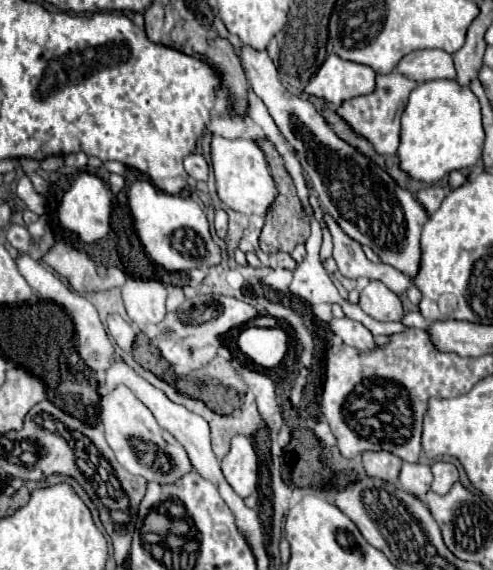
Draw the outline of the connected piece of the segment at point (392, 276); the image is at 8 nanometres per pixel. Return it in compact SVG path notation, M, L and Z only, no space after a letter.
M321 205L323 211L323 221L333 237L333 259L337 261L339 273L349 277L349 279L379 279L391 291L397 295L405 293L407 287L411 287L411 281L395 267L387 263L373 263L365 257L363 249L359 243L355 243L339 225L337 221L327 213L327 209Z

